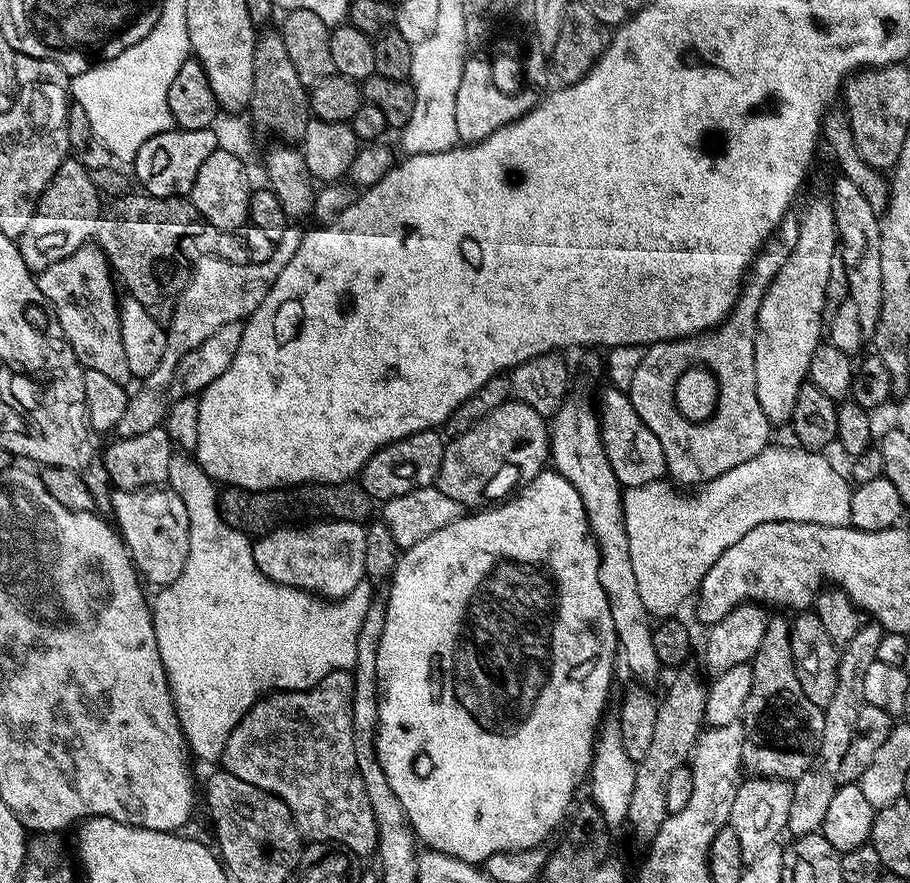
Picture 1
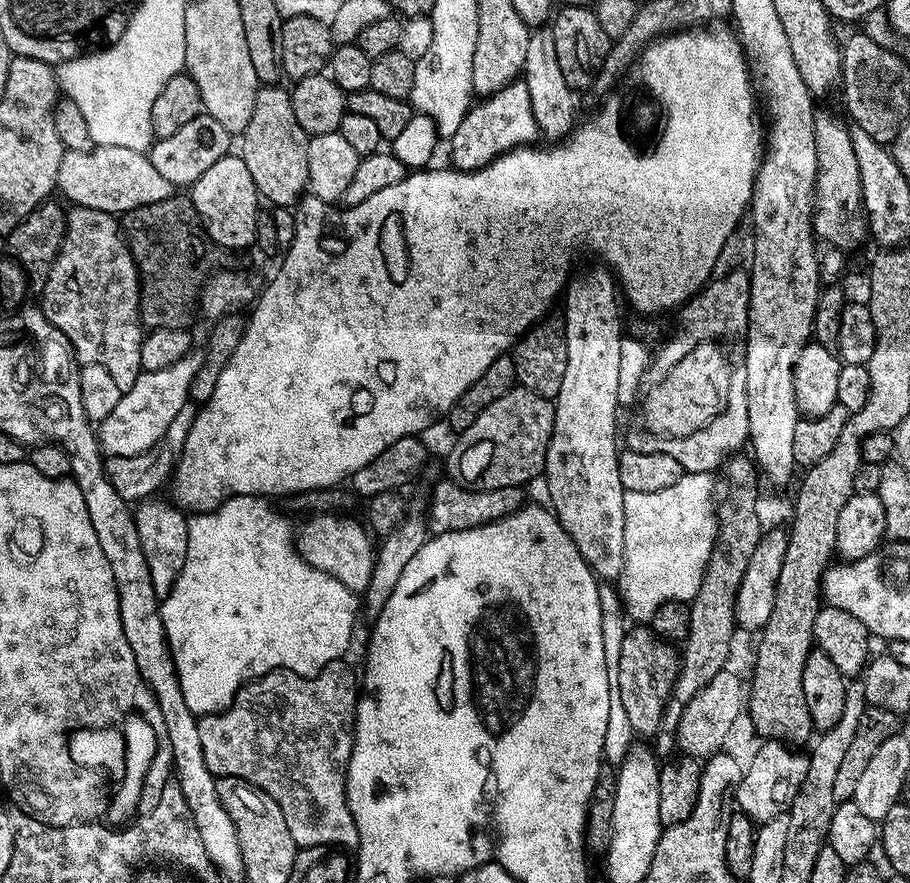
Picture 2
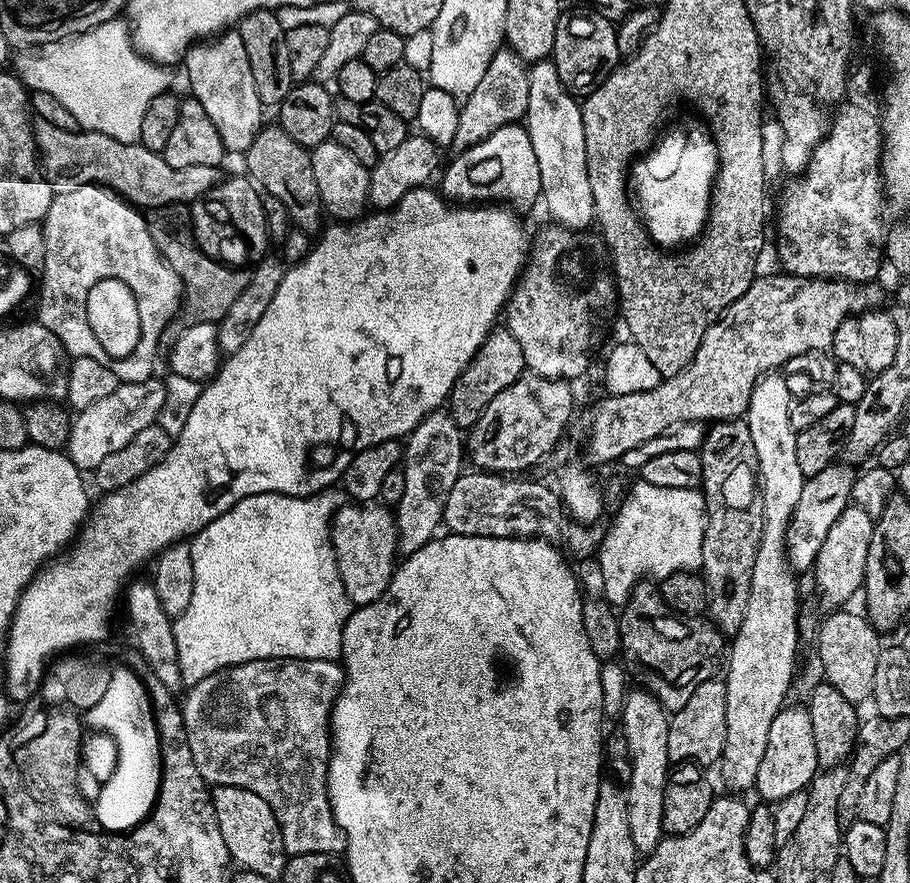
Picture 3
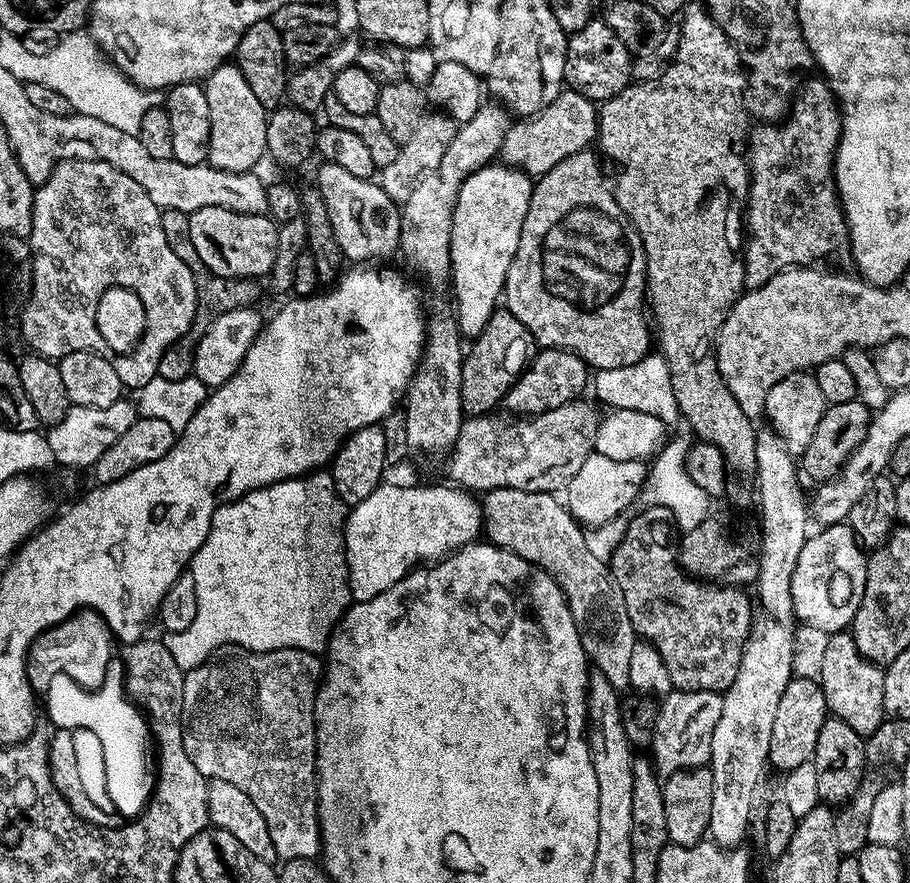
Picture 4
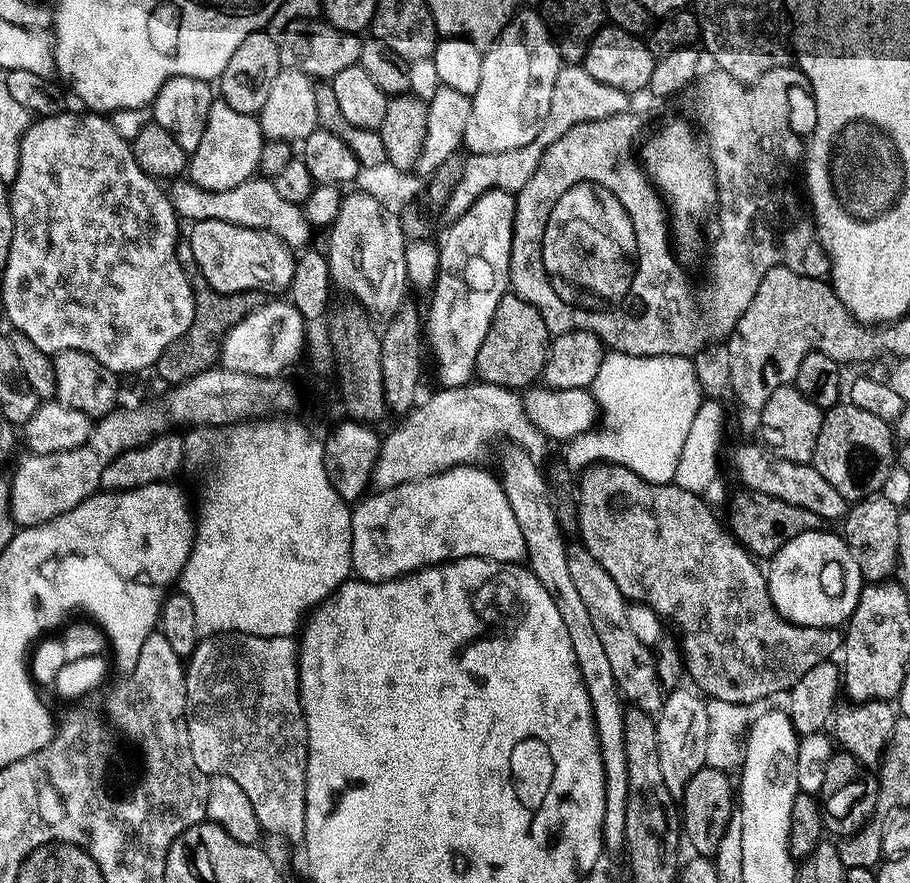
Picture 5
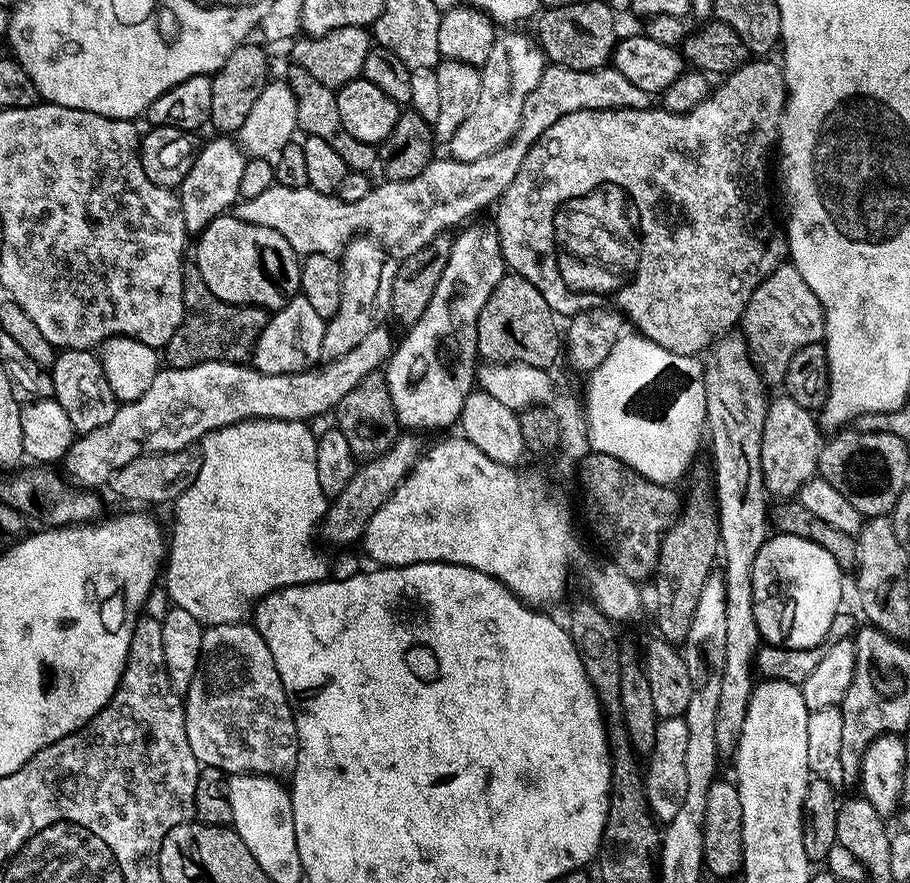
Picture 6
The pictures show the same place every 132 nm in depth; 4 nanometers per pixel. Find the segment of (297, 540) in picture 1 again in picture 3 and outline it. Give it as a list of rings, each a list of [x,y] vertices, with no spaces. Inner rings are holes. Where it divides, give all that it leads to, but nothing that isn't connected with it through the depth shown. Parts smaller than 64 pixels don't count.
[[[341,506],[332,517],[332,548],[336,551],[336,565],[342,586],[353,605],[373,604],[392,581],[394,565],[398,560],[396,521],[393,513],[372,506]]]

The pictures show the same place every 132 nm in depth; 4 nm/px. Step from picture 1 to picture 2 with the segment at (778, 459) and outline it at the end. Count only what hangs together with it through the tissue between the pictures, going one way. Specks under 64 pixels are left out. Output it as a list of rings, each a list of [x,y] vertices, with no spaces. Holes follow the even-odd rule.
[[[685,472],[674,486],[666,486],[666,490],[654,490],[653,492],[625,492],[624,513],[626,514],[626,546],[624,547],[624,570],[618,577],[618,591],[620,601],[624,603],[624,611],[629,617],[632,616],[636,622],[651,622],[654,614],[666,602],[691,602],[698,594],[702,586],[702,578],[706,574],[706,566],[712,557],[712,551],[716,549],[716,530],[718,527],[718,516],[714,511],[714,500],[712,504],[712,488],[708,485],[709,473],[706,472]]]

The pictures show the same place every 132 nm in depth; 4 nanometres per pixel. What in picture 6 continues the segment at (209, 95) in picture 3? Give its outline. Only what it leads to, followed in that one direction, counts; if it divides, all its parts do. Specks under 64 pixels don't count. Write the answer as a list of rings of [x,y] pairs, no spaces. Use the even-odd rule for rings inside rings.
[[[227,135],[215,137],[204,149],[195,153],[192,166],[180,183],[178,195],[180,209],[184,215],[184,227],[189,233],[199,234],[214,218],[225,215],[232,203],[241,199],[240,183],[246,163],[246,156],[239,143]]]

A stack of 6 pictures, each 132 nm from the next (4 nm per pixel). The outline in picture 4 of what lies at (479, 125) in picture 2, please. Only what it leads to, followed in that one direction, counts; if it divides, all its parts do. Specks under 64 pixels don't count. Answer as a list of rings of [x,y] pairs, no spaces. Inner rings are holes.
[[[493,162],[470,174],[458,190],[450,230],[450,292],[455,300],[456,322],[465,337],[475,338],[498,307],[510,262],[518,250],[518,238],[522,238],[522,222],[530,206],[533,183],[527,172]]]

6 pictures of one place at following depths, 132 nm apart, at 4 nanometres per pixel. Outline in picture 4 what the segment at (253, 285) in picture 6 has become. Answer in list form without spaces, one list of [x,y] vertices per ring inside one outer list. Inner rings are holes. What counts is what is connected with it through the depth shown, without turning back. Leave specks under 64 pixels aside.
[[[202,206],[189,215],[190,242],[205,266],[220,276],[264,278],[274,266],[278,246],[278,224],[268,214],[226,210],[222,206]]]

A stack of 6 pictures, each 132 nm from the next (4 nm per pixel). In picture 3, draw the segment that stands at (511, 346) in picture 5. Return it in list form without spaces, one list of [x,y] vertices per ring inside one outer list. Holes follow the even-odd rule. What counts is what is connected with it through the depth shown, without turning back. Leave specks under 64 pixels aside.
[[[493,327],[472,361],[460,371],[460,377],[454,382],[452,393],[448,395],[446,404],[452,420],[461,430],[471,429],[486,410],[486,406],[490,406],[490,402],[494,402],[494,398],[498,398],[498,394],[502,394],[506,386],[525,375],[525,372],[524,355],[522,346],[518,346],[518,338],[514,338],[514,334],[509,332],[507,327]]]

